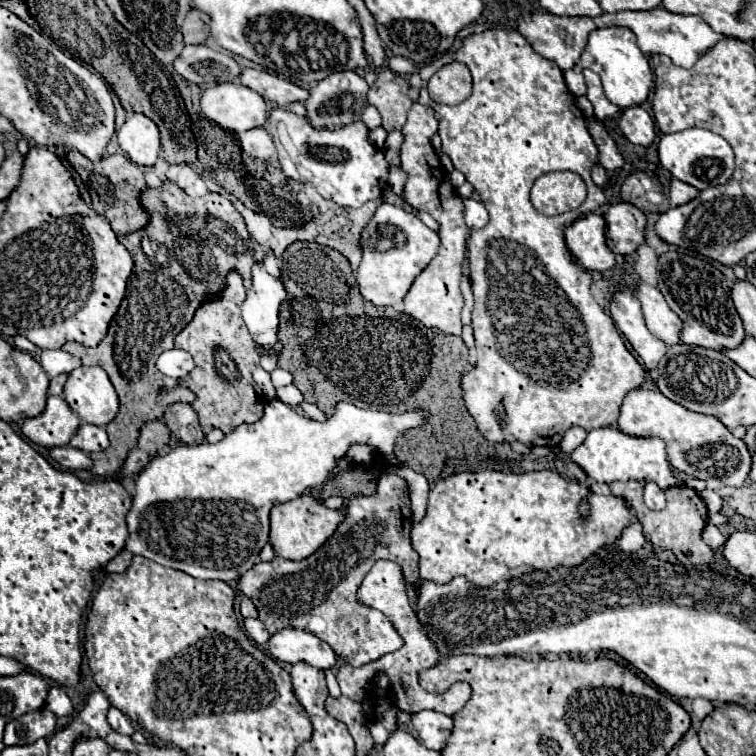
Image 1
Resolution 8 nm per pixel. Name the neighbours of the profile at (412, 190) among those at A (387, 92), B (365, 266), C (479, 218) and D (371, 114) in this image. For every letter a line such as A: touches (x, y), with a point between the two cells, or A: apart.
A: touches (407, 116)
B: touches (422, 269)
C: touches (463, 214)
D: apart

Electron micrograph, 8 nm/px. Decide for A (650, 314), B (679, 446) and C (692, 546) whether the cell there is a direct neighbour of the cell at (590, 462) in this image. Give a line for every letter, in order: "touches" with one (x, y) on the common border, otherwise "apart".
A: apart
B: touches (648, 437)
C: touches (627, 480)

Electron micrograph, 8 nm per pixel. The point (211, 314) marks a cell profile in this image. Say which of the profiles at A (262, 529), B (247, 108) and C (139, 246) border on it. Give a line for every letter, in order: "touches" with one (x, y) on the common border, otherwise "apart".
A: touches (248, 423)
B: apart
C: touches (209, 296)

